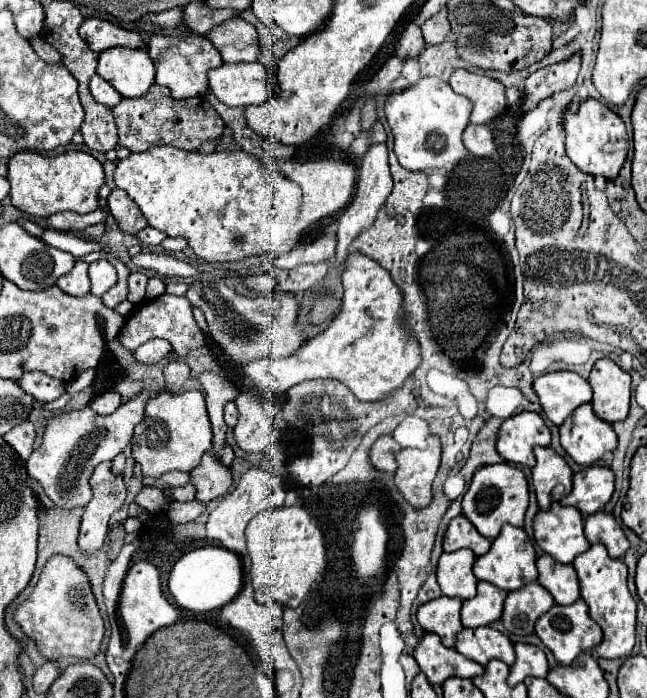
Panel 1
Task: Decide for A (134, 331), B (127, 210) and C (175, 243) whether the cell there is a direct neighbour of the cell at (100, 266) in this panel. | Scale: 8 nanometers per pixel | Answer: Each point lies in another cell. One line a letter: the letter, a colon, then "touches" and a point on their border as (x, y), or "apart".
A: apart
B: apart
C: apart

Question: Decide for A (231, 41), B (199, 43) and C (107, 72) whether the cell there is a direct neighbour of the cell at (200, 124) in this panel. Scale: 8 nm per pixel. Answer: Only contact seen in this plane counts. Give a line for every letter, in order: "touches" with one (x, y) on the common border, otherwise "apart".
A: apart
B: touches (173, 95)
C: touches (141, 95)

